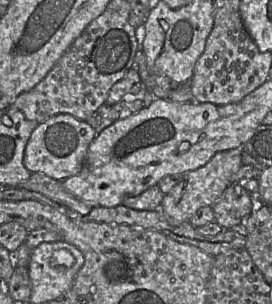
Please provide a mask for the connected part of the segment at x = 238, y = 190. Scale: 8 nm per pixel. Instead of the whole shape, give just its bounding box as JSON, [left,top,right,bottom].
[212,185,256,229]

